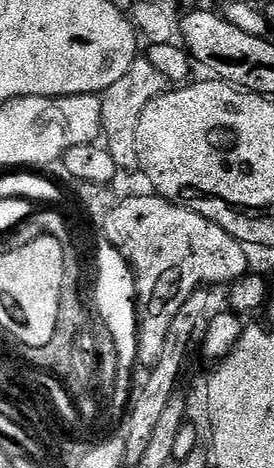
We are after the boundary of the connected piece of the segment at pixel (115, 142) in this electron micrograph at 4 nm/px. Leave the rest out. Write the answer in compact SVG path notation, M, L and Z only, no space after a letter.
M137 56L126 70L124 77L117 78L113 85L100 93L101 102L101 130L102 139L107 152L113 158L116 169L122 173L137 172L139 159L137 158L135 123L139 120L140 112L161 93L167 90L167 81L164 76L157 73L153 64L145 56Z

